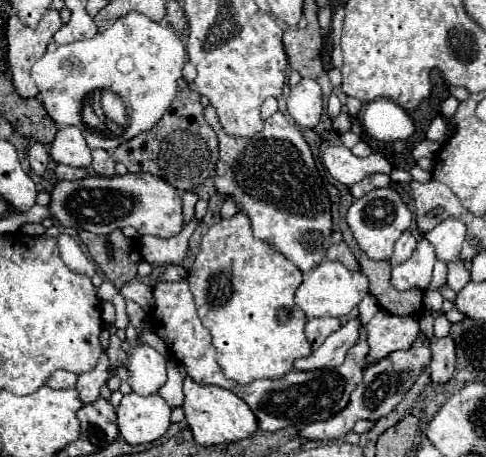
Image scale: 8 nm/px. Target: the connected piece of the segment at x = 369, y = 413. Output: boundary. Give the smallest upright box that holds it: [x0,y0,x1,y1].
[301,339,431,441]

